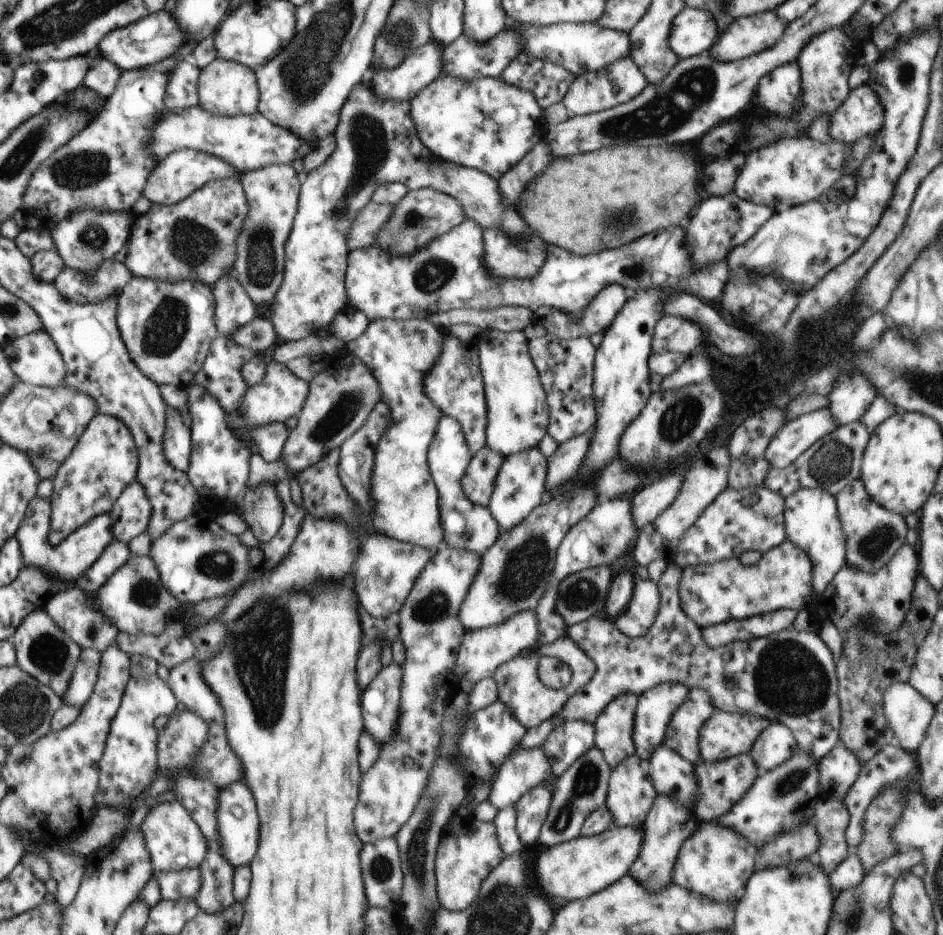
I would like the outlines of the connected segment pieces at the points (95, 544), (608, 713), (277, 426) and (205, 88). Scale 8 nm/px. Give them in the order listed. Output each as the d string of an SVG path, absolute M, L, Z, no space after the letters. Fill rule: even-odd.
M34 497L26 511L24 522L18 527L16 537L20 541L24 567L41 569L45 575L53 577L56 581L74 583L82 572L100 558L113 540L113 524L109 514L100 515L90 519L85 525L75 530L68 538L54 546L50 544L49 534L51 529L51 500Z
M632 693L617 696L603 708L595 720L595 746L602 751L604 760L609 764L611 770L635 754L633 728L638 701L638 697Z
M274 421L250 429L249 440L252 441L253 449L266 462L273 463L281 458L289 431L286 423Z
M216 57L210 64L201 69L197 93L200 105L207 111L217 115L251 115L257 111L259 105L259 88L257 75L253 69L245 64Z

